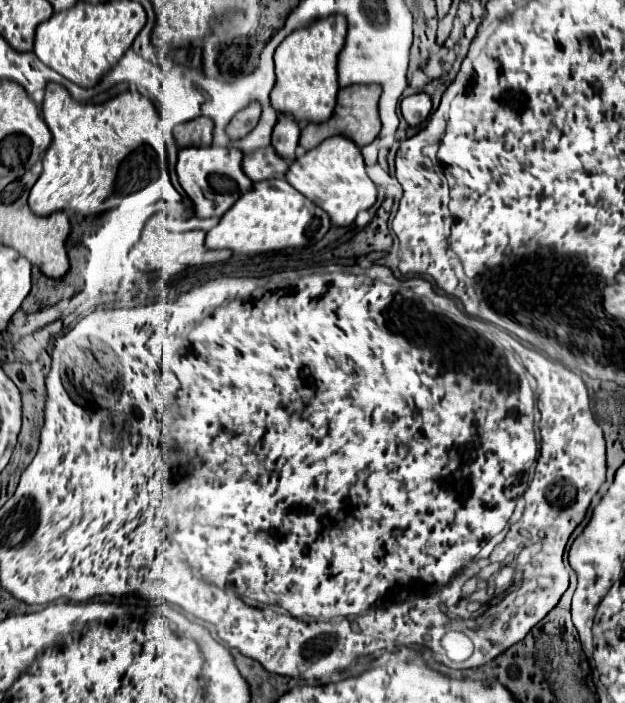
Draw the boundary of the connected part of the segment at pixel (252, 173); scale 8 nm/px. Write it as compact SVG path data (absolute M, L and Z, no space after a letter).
M268 146L248 154L242 162L242 168L252 182L260 182L270 178L284 178L288 164L274 152L272 146Z

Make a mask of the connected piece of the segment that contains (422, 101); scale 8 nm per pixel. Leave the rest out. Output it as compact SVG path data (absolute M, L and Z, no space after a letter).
M420 92L420 94L412 94L412 96L406 96L402 102L400 102L400 108L402 108L402 116L406 118L406 122L410 126L420 126L430 110L432 110L432 102L430 102L430 96Z

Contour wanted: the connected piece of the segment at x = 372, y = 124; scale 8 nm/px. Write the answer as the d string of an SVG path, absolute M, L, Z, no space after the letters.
M356 84L356 86L340 88L332 118L326 120L326 122L320 122L320 124L306 124L302 128L302 134L300 134L300 146L304 150L312 150L322 140L326 140L330 136L336 136L336 134L350 138L354 144L358 144L358 148L370 144L378 136L378 132L380 132L380 118L378 118L378 98L380 98L380 92L382 92L380 86L376 86L376 84L368 84L368 86Z

